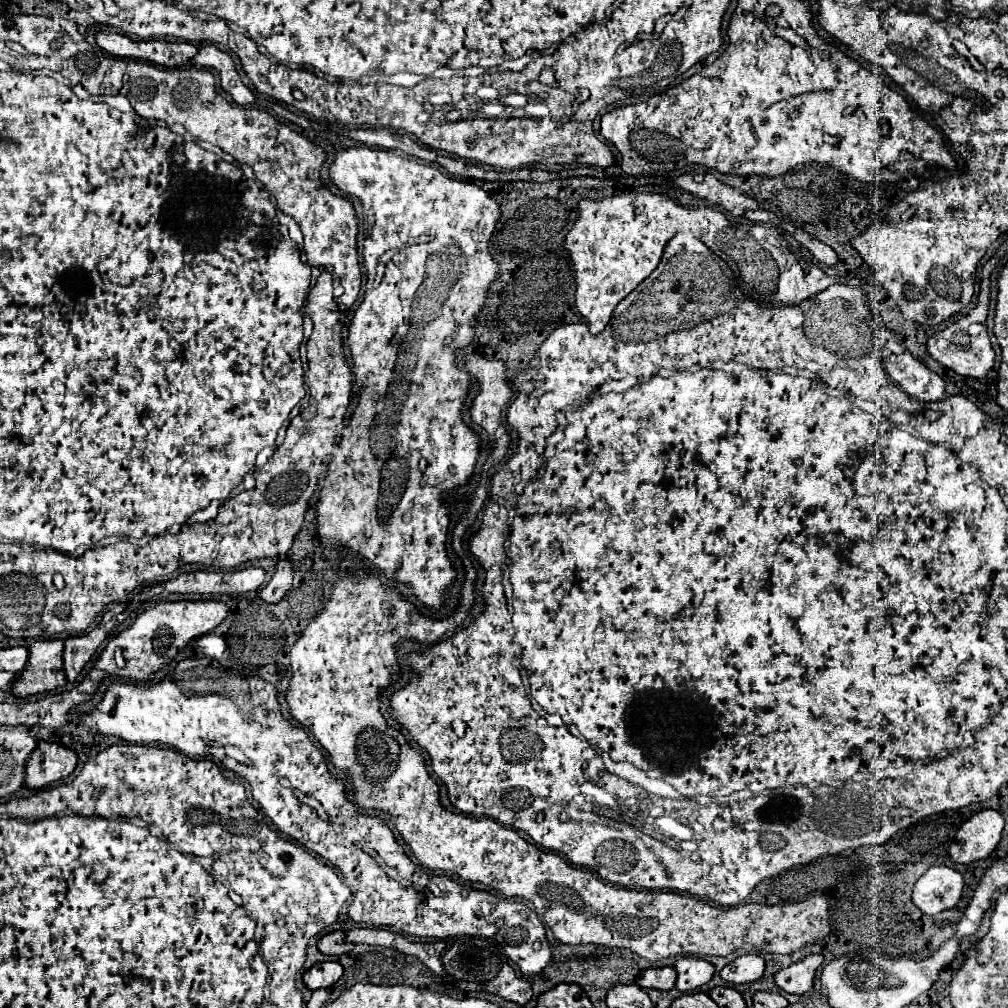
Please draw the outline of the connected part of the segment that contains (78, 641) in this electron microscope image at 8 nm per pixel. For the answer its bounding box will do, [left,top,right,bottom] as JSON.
[63,624,107,682]

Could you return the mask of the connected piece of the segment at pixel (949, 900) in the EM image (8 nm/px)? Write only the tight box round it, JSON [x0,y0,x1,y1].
[913,866,963,914]

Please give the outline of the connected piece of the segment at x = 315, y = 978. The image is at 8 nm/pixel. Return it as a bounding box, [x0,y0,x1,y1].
[303,960,343,990]

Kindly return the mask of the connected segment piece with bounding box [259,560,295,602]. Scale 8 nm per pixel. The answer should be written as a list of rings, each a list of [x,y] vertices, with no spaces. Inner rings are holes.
[[[279,560],[277,566],[275,566],[275,572],[273,572],[273,578],[271,578],[269,584],[261,590],[259,596],[261,596],[265,602],[279,602],[279,600],[287,594],[287,590],[291,588],[291,584],[293,584],[293,574],[295,574],[293,564],[291,564],[289,560]]]

